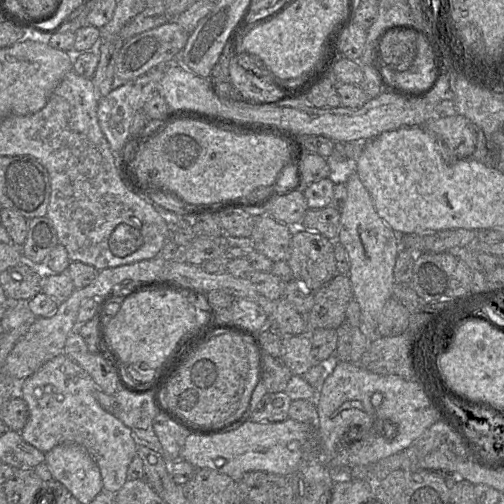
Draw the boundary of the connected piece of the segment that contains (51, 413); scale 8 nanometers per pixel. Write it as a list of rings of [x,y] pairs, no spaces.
[[[66,354],[50,359],[18,384],[18,394],[29,408],[28,421],[20,433],[27,443],[43,453],[63,443],[74,443],[84,447],[100,469],[104,490],[116,493],[127,481],[128,466],[137,456],[139,442],[123,422],[100,406],[96,400],[97,388],[90,374]]]

